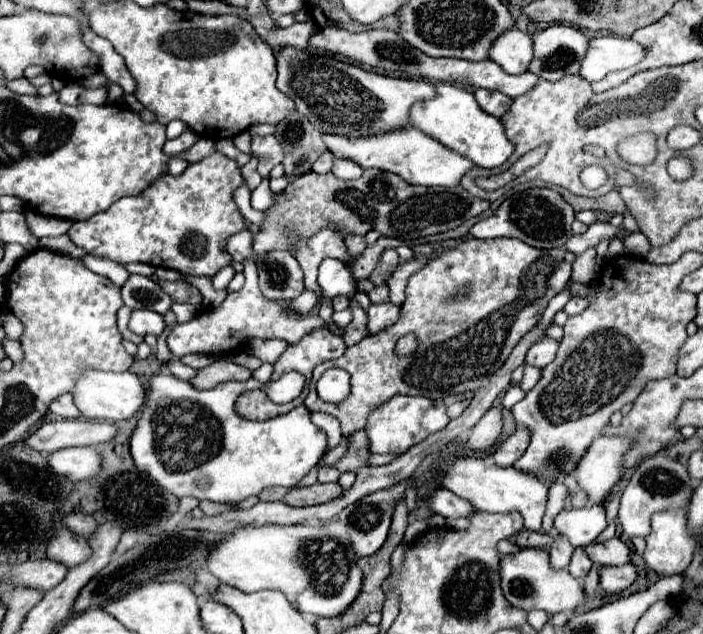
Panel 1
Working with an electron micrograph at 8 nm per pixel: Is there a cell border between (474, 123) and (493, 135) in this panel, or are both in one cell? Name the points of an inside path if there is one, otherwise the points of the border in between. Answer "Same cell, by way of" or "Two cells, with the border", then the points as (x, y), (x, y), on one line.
Same cell, by way of (484, 125)

